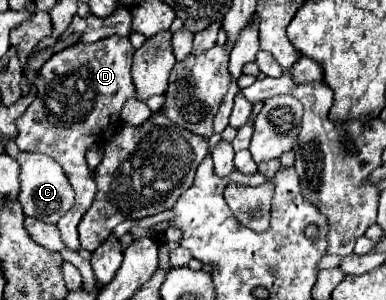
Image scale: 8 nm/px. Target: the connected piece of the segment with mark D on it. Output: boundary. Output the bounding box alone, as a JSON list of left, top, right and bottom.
[16,36,136,252]

